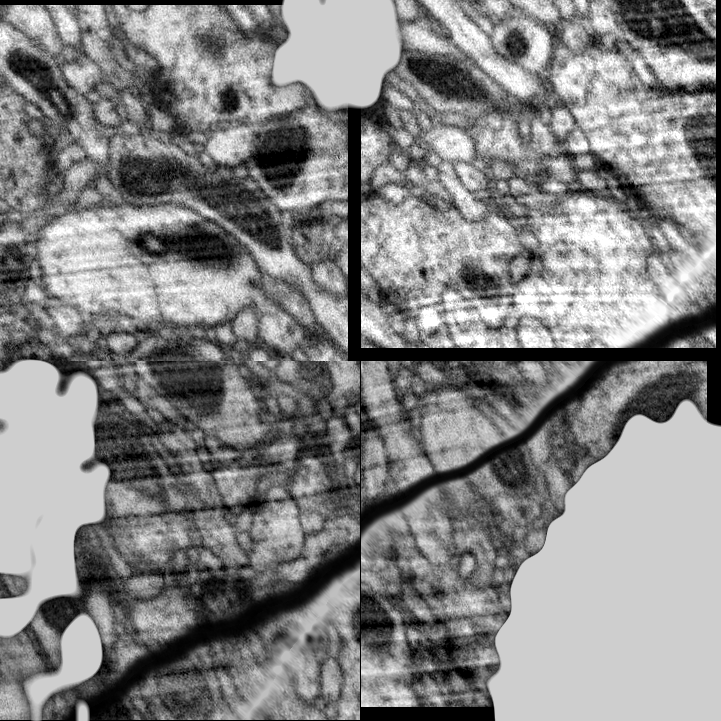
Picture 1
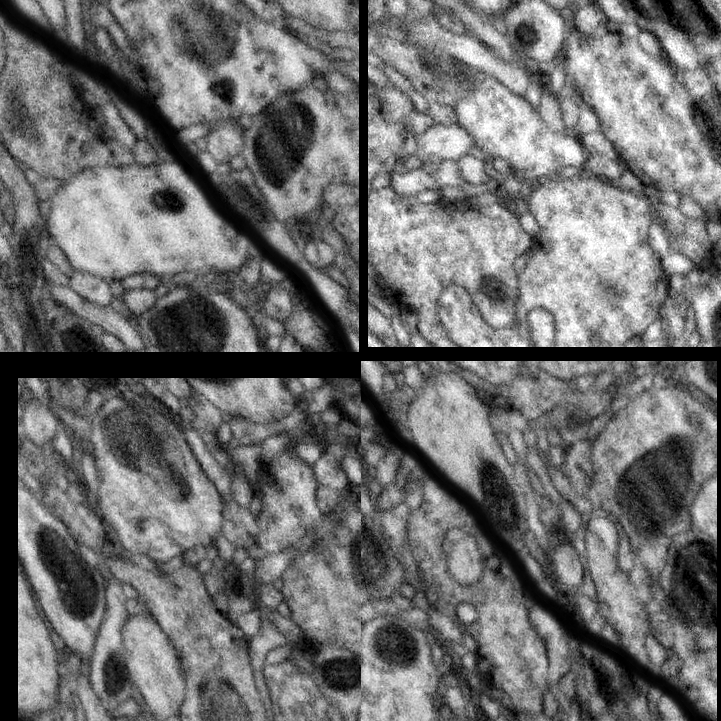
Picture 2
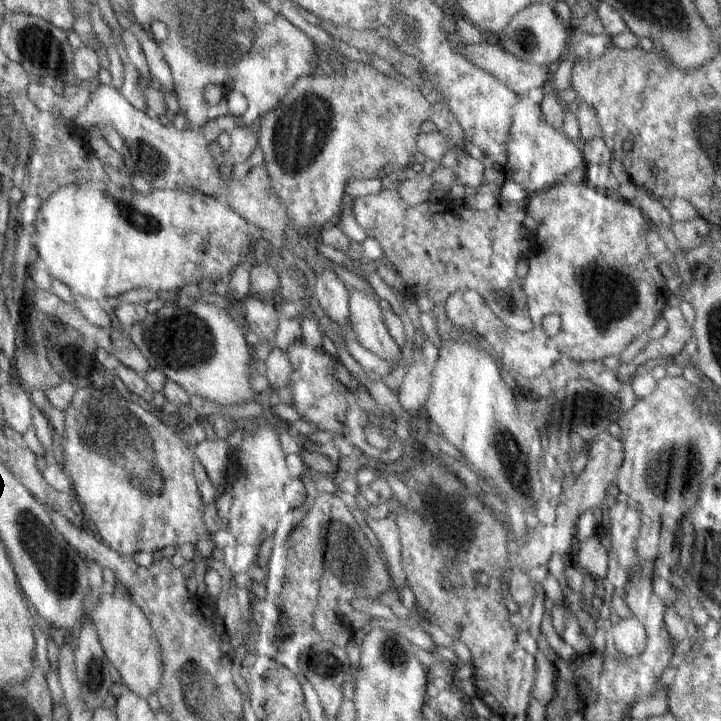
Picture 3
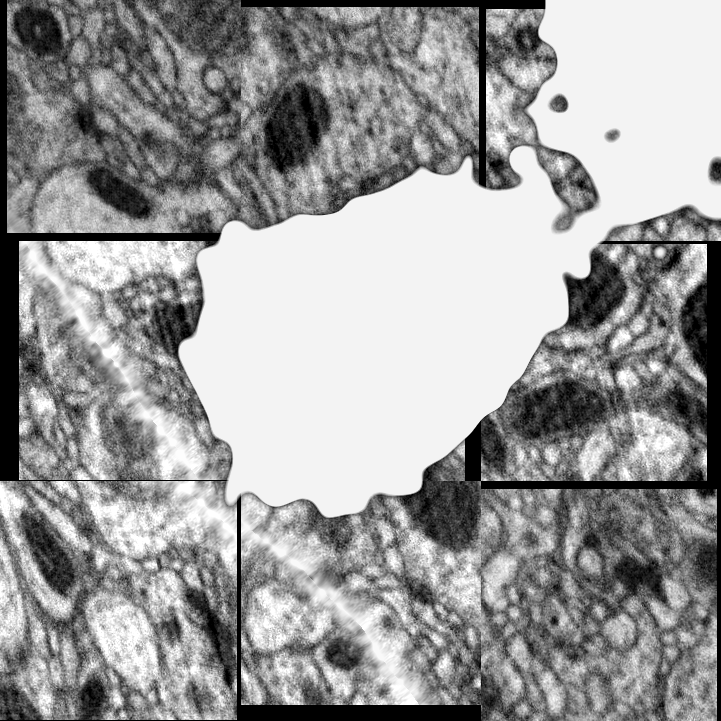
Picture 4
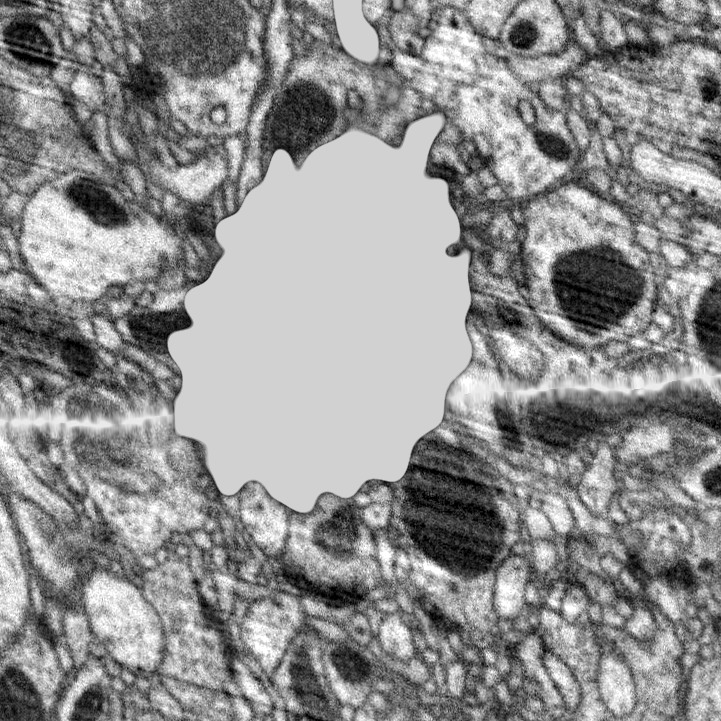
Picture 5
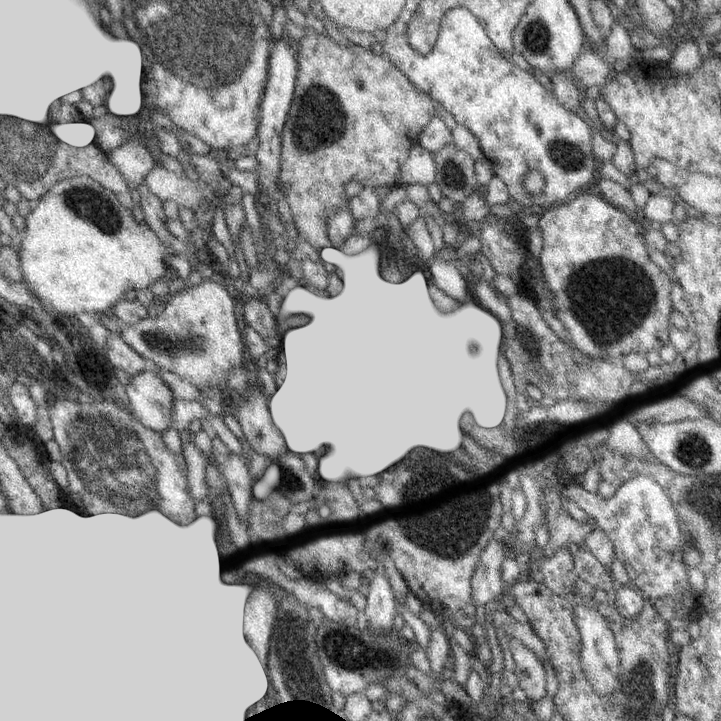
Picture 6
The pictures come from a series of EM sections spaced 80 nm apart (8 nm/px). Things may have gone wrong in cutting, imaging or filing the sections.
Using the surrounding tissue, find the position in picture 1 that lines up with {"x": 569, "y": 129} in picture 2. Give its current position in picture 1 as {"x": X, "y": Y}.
{"x": 563, "y": 141}

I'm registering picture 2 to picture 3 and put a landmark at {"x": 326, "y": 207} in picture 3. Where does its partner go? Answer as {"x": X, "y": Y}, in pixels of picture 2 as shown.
{"x": 307, "y": 214}

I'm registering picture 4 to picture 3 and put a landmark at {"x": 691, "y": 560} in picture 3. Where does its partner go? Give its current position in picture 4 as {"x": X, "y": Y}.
{"x": 681, "y": 561}

